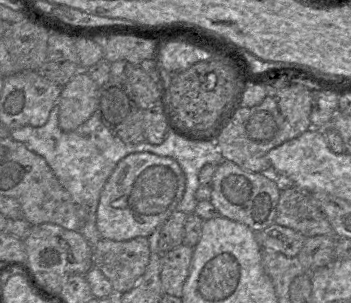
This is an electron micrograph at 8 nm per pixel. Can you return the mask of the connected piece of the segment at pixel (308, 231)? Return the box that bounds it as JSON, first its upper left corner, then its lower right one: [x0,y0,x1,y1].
[274,185,333,238]

